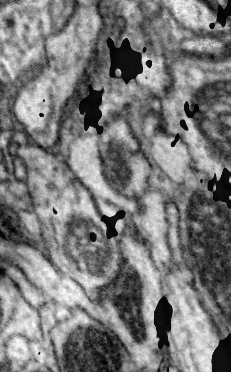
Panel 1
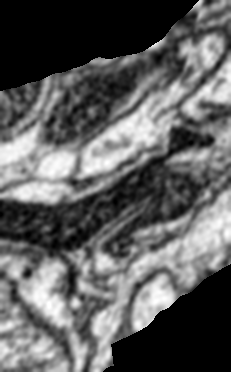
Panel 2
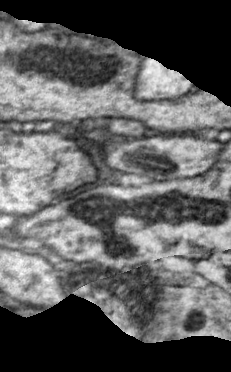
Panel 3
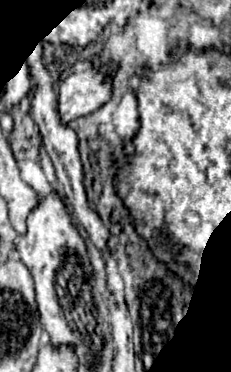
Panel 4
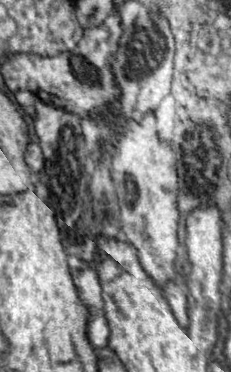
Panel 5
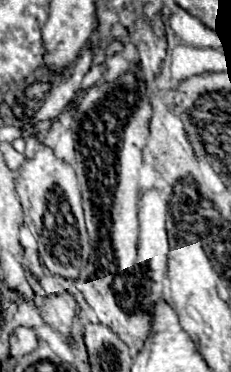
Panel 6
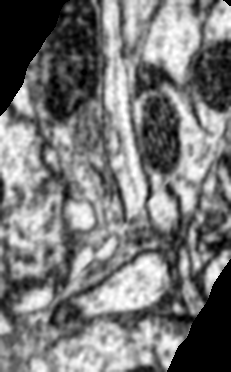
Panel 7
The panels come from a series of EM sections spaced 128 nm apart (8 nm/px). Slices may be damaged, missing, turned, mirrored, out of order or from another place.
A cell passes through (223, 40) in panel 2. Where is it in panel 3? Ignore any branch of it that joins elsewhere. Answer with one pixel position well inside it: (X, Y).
(164, 224)

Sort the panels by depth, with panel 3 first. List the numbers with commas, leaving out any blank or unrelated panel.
3, 5, 2, 6, 1, 7, 4

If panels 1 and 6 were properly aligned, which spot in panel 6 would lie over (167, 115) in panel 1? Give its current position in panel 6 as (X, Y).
(154, 118)

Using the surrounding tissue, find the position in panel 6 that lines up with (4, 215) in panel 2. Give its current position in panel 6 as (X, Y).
(137, 84)

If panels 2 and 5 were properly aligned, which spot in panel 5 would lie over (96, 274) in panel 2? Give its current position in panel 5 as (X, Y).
(47, 127)

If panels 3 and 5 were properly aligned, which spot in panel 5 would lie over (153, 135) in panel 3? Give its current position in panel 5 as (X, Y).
(38, 146)

